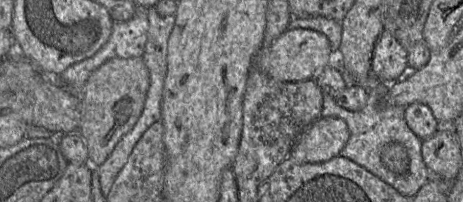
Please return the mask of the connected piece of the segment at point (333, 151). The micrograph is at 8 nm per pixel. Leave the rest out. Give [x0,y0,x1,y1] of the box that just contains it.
[290,117,349,163]

